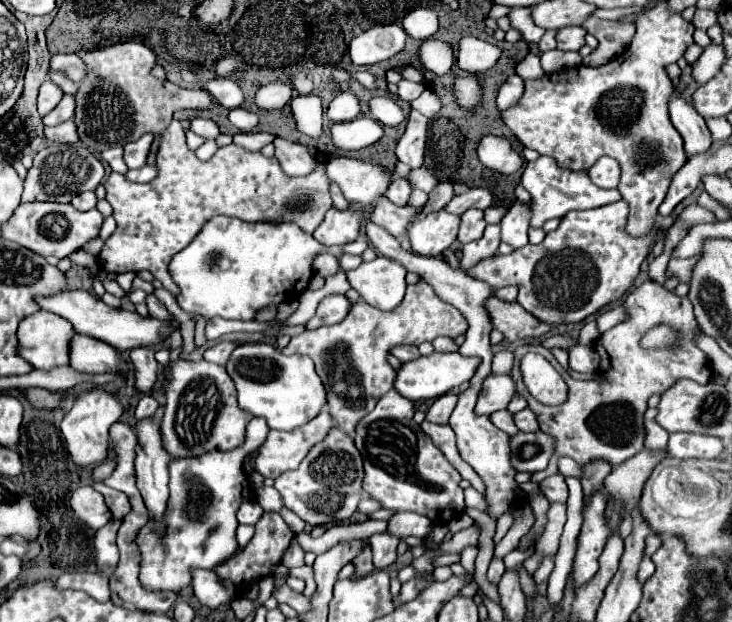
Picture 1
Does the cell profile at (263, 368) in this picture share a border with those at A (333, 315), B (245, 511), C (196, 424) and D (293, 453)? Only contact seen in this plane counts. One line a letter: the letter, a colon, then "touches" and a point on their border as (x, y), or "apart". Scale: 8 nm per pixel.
A: apart
B: apart
C: touches (236, 393)
D: touches (299, 426)

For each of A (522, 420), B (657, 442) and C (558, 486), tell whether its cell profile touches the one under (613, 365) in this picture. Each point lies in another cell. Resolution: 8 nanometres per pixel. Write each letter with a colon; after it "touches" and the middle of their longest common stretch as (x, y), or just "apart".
A: touches (535, 415)
B: touches (644, 427)
C: touches (549, 476)

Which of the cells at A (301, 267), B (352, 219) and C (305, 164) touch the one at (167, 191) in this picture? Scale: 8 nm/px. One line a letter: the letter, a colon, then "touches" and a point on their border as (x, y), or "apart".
A: touches (231, 217)
B: touches (322, 220)
C: touches (291, 176)

